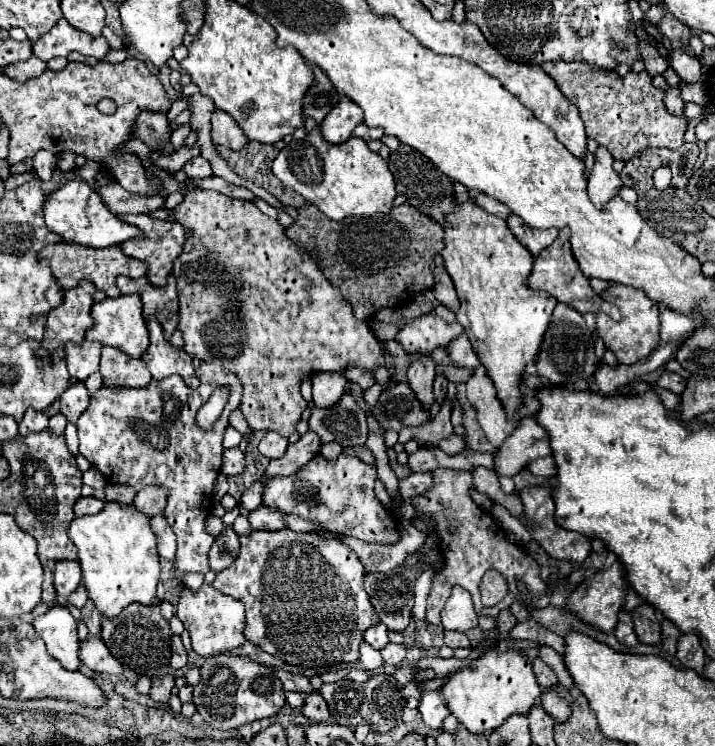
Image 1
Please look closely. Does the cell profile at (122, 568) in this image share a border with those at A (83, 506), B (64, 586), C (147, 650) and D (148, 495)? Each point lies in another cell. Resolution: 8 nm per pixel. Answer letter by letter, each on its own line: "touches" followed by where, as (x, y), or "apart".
A: touches (94, 513)
B: touches (80, 570)
C: touches (125, 608)
D: touches (140, 511)

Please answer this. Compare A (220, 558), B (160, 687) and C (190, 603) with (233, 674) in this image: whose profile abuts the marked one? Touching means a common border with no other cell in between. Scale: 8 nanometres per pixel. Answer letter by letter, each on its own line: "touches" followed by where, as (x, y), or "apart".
A: apart
B: apart
C: touches (217, 654)

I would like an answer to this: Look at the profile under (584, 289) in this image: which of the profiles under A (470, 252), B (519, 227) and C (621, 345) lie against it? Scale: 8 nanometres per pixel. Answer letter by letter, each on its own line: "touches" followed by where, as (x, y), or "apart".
A: touches (538, 290)
B: touches (550, 245)
C: touches (605, 300)

